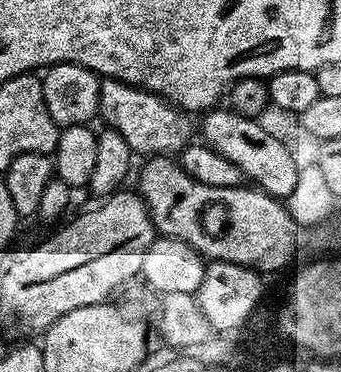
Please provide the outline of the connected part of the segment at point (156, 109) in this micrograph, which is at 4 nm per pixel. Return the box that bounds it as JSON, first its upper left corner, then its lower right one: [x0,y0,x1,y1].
[98,80,191,156]

